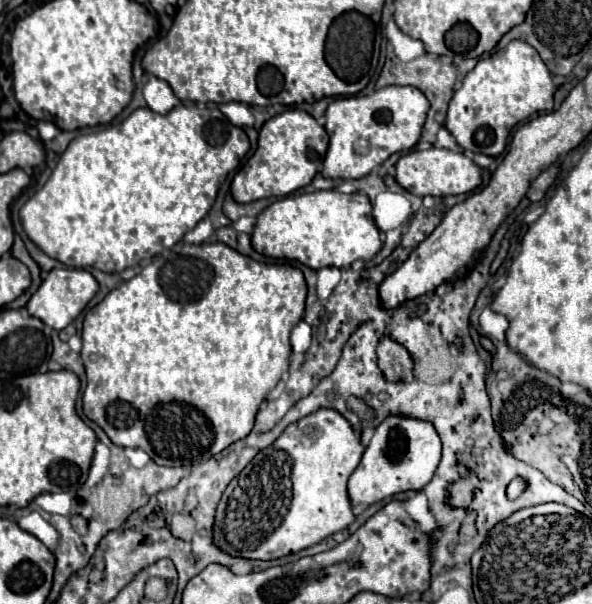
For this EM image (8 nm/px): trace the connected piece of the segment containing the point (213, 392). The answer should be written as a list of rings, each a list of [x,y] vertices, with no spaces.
[[[221,242],[211,244],[175,244],[169,250],[163,250],[163,254],[153,260],[149,266],[145,266],[135,278],[129,282],[119,284],[113,288],[103,302],[93,306],[83,320],[83,366],[87,374],[87,388],[83,392],[83,414],[93,420],[97,426],[105,430],[105,434],[111,438],[115,446],[121,448],[141,448],[149,454],[149,458],[161,466],[187,466],[205,462],[211,456],[225,450],[235,440],[245,438],[255,422],[255,414],[259,404],[265,400],[265,396],[277,386],[283,372],[289,366],[289,330],[303,318],[305,310],[305,296],[307,296],[307,284],[303,278],[303,272],[299,268],[293,268],[291,264],[265,264],[257,262],[253,258],[241,256],[233,248],[227,248]]]

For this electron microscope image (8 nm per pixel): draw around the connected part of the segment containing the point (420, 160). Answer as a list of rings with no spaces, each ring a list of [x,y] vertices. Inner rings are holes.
[[[445,148],[409,152],[399,158],[395,168],[397,168],[397,176],[395,176],[397,184],[415,196],[443,198],[451,194],[465,194],[481,184],[481,168],[475,166],[467,154],[445,150]]]

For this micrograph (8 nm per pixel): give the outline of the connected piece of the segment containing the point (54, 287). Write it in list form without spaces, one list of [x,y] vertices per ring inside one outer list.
[[[55,268],[47,274],[47,278],[41,282],[39,290],[29,298],[27,310],[31,316],[39,318],[43,324],[63,330],[67,324],[71,324],[89,304],[89,300],[99,290],[97,280],[87,270],[75,270],[75,268]]]

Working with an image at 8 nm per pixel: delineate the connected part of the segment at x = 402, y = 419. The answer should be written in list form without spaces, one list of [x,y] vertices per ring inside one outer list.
[[[387,416],[375,434],[357,466],[351,474],[347,490],[353,504],[373,504],[385,500],[403,490],[421,490],[435,474],[441,460],[441,438],[429,420],[409,416]]]

